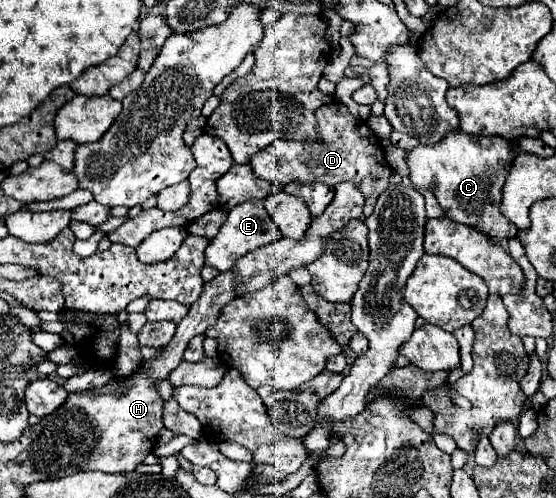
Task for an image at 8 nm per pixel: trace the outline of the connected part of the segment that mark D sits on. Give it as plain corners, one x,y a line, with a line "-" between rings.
328,102
316,110
316,130
318,142
294,142
294,140
276,140
268,148
256,152
250,160
254,174
272,184
290,184
290,182
324,182
336,186
340,182
352,182
364,192
366,198
366,216
374,212
374,200
388,188
392,168
386,162
384,148
380,140
370,132
364,120
352,116
342,102

